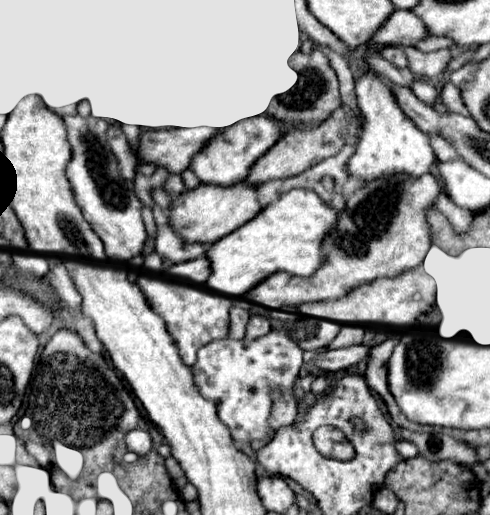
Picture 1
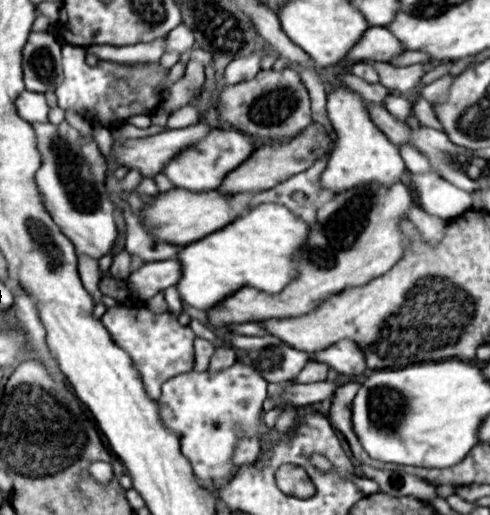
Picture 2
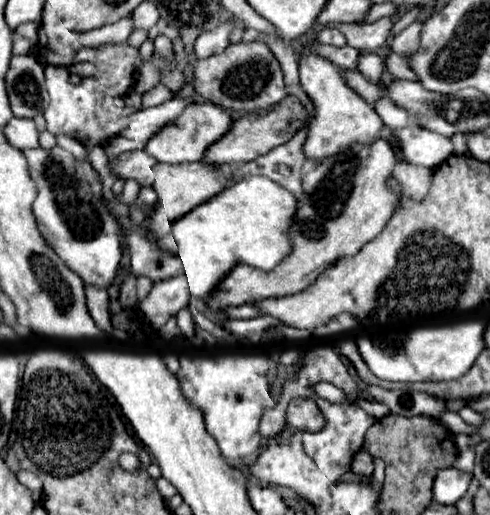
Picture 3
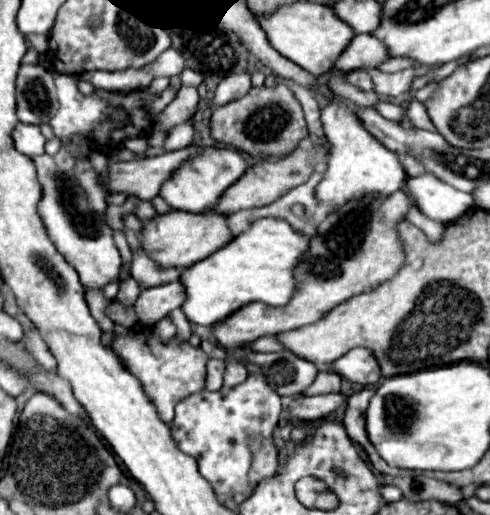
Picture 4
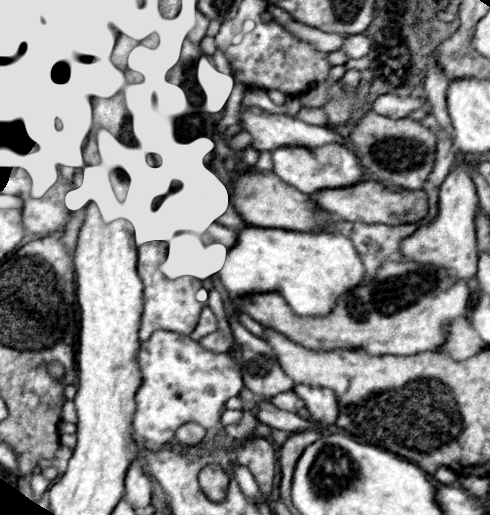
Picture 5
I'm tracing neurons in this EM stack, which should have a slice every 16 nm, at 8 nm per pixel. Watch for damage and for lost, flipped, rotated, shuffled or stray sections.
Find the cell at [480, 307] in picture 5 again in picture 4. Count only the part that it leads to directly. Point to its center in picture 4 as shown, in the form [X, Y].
[439, 202]

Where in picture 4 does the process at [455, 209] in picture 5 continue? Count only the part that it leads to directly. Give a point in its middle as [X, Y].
[358, 167]

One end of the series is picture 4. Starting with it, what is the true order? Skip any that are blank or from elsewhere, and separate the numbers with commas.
4, 1, 2, 3, 5

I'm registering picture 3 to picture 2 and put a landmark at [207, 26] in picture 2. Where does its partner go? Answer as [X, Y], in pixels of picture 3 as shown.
[170, 2]

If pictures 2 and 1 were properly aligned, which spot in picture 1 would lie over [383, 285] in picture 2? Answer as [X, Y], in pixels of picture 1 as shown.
[414, 281]

